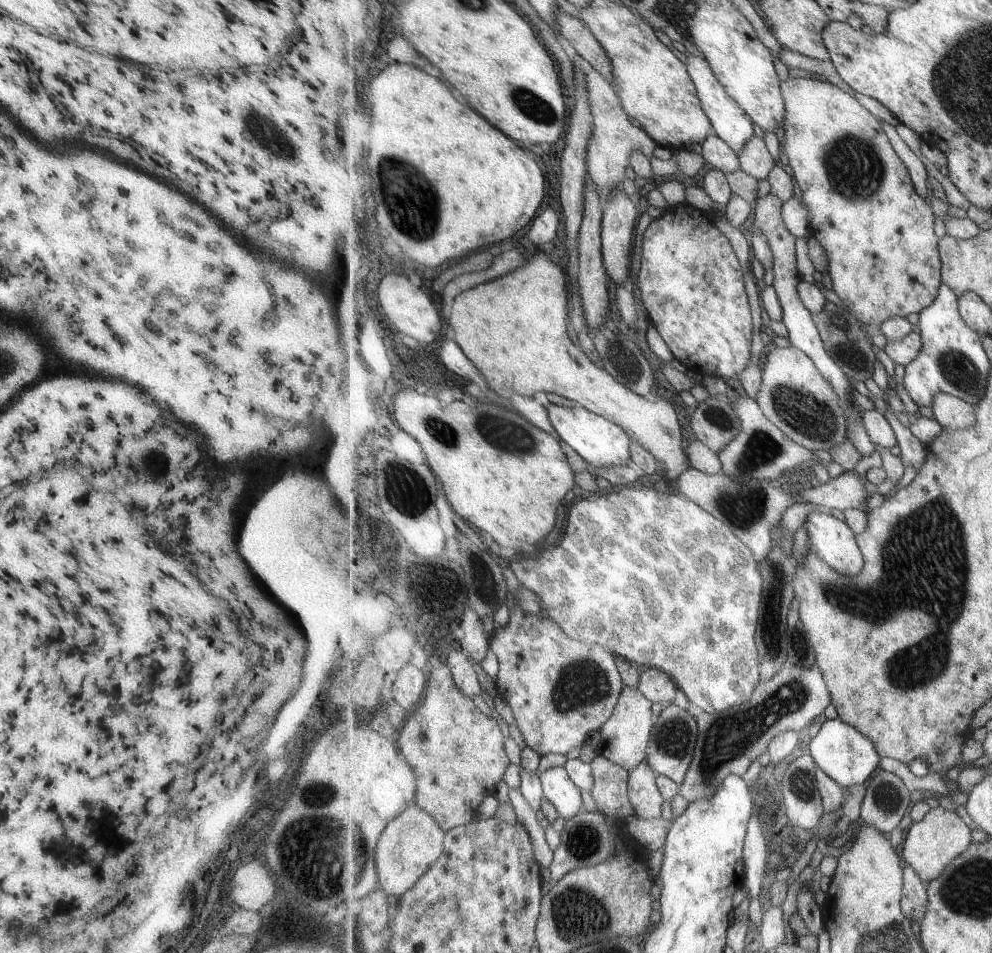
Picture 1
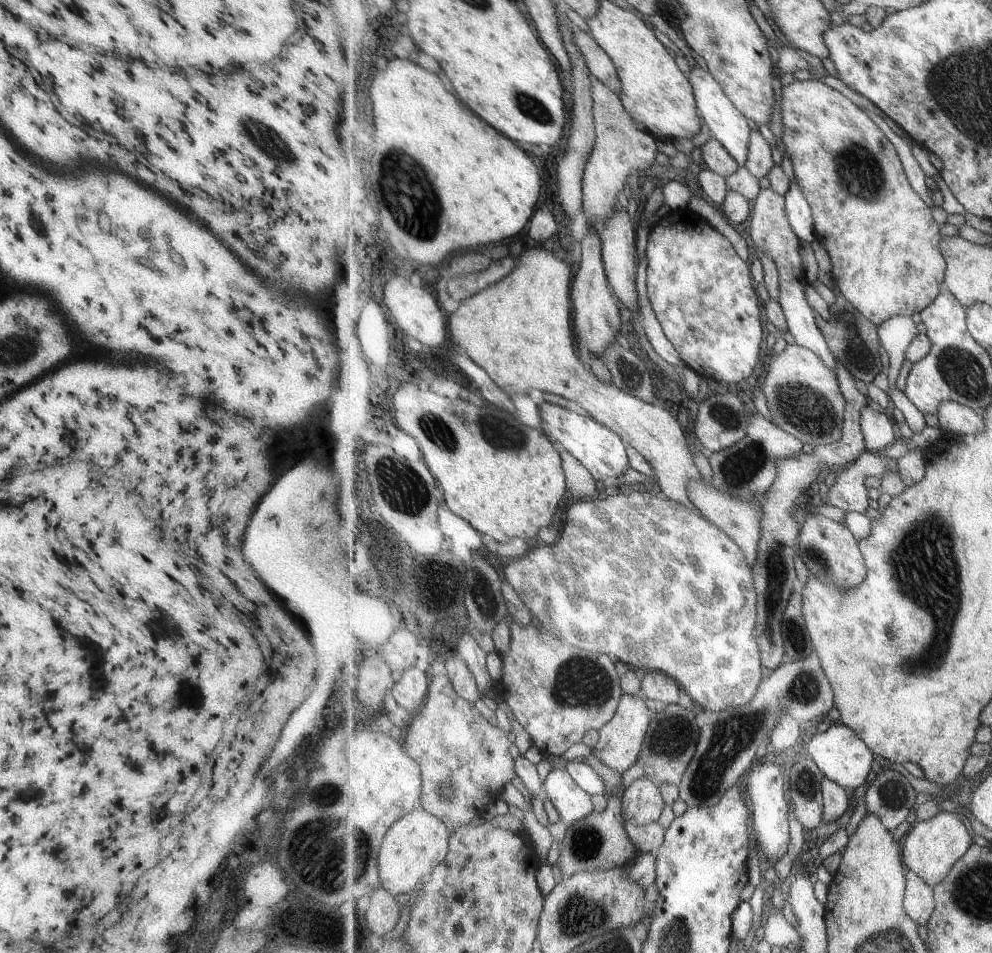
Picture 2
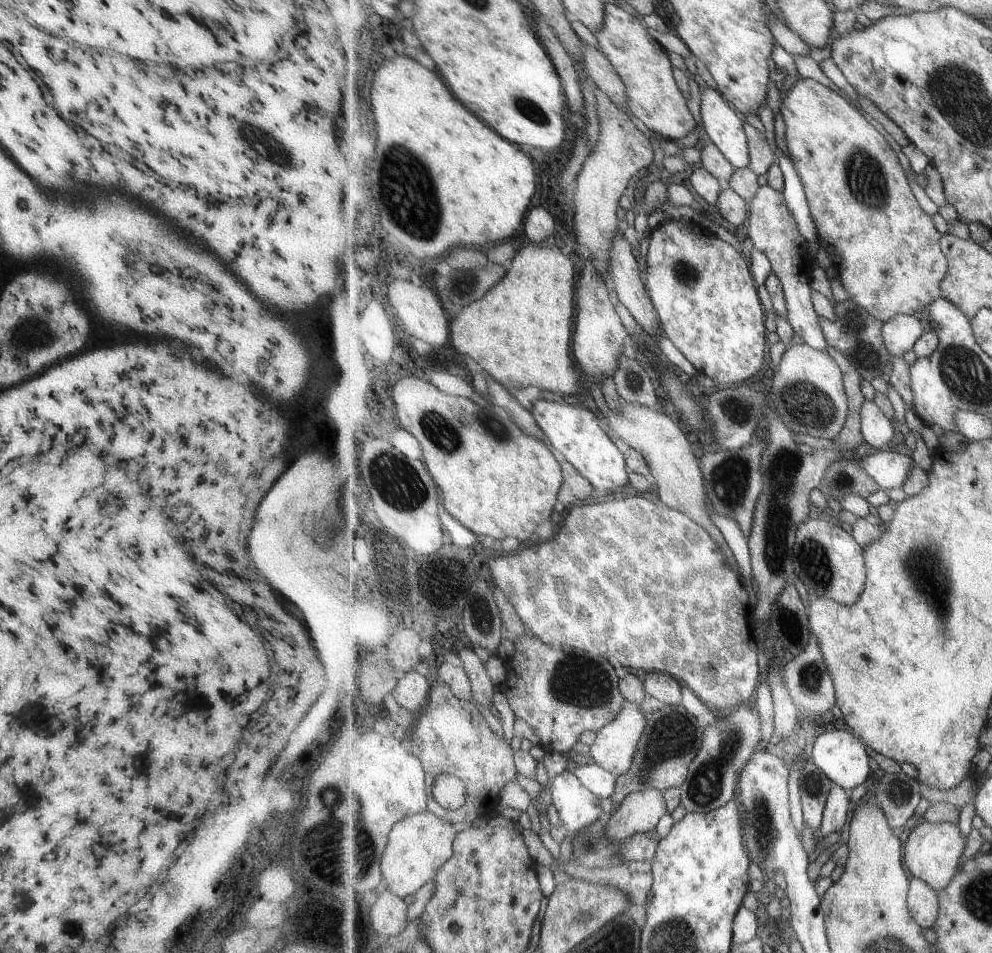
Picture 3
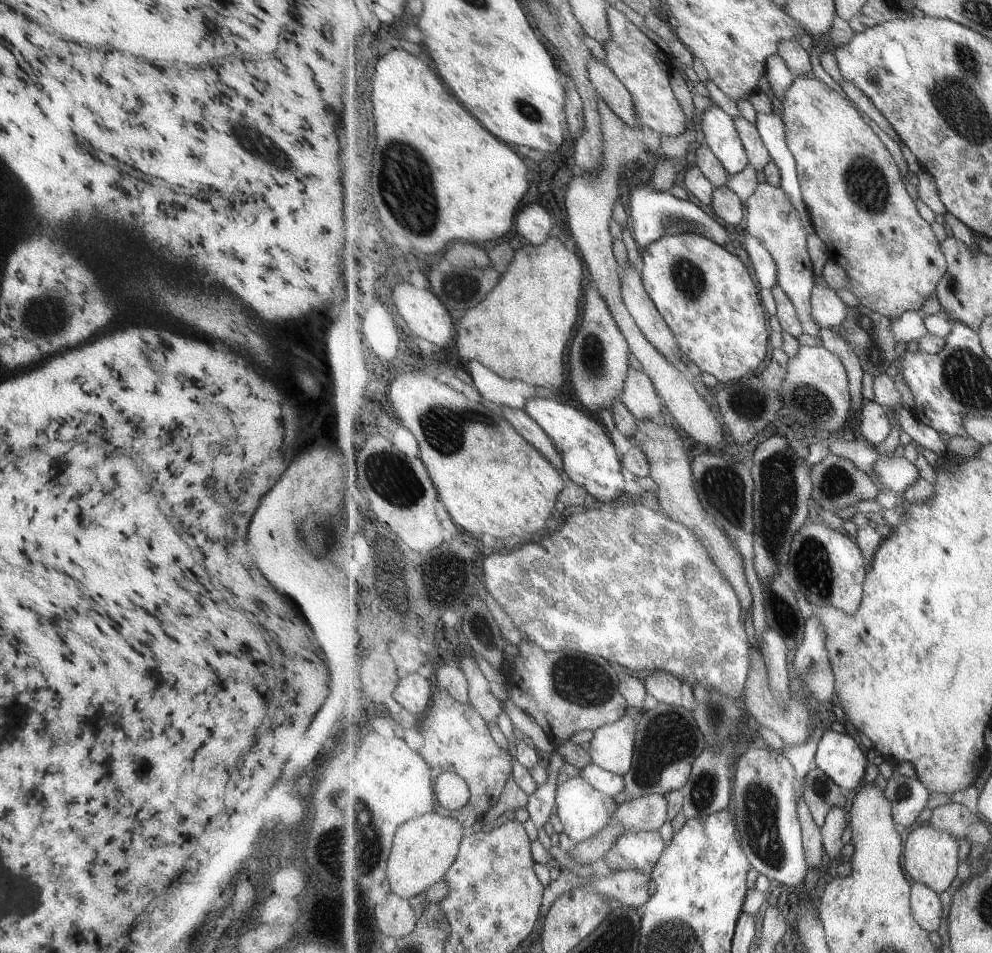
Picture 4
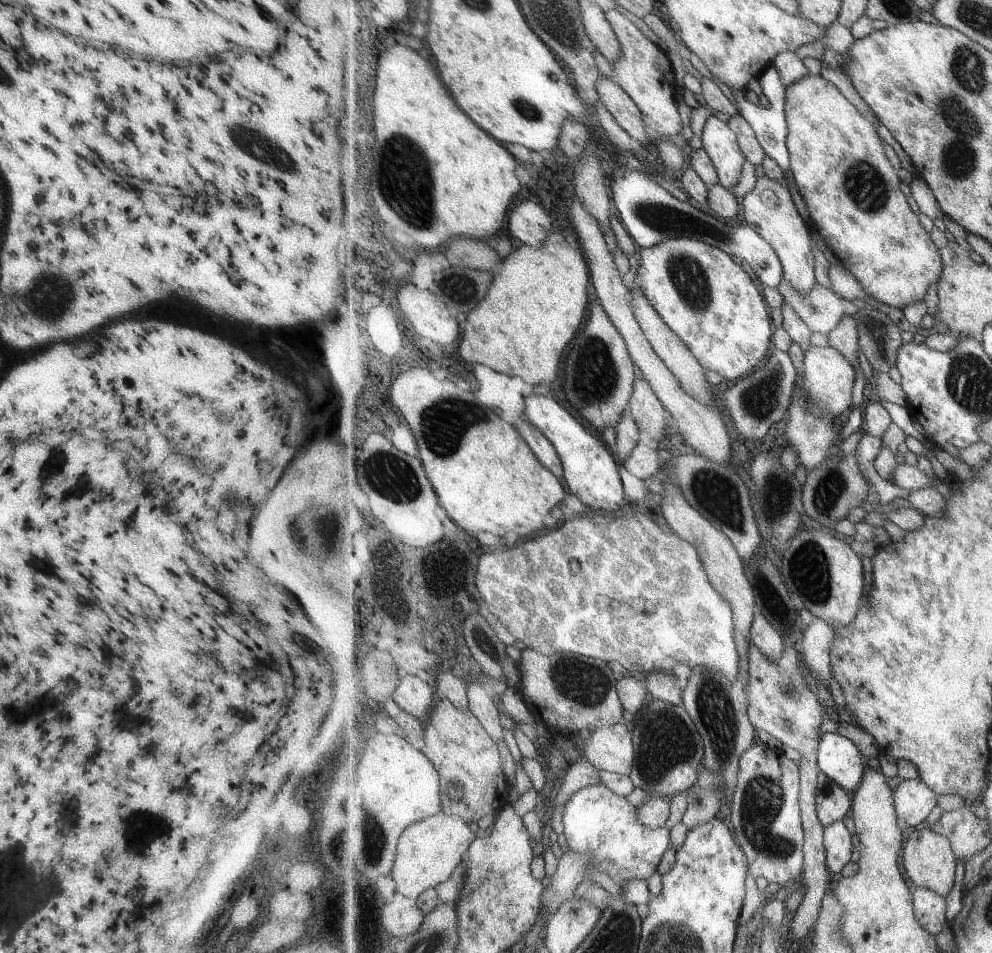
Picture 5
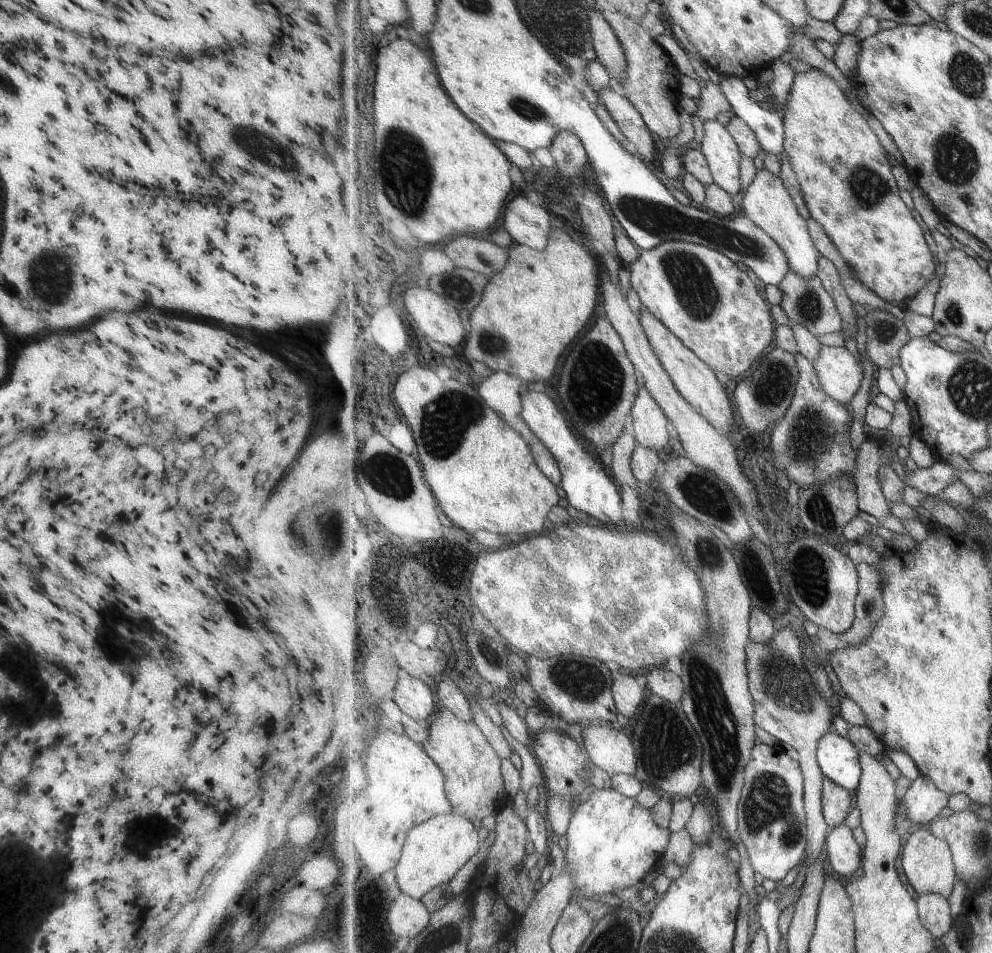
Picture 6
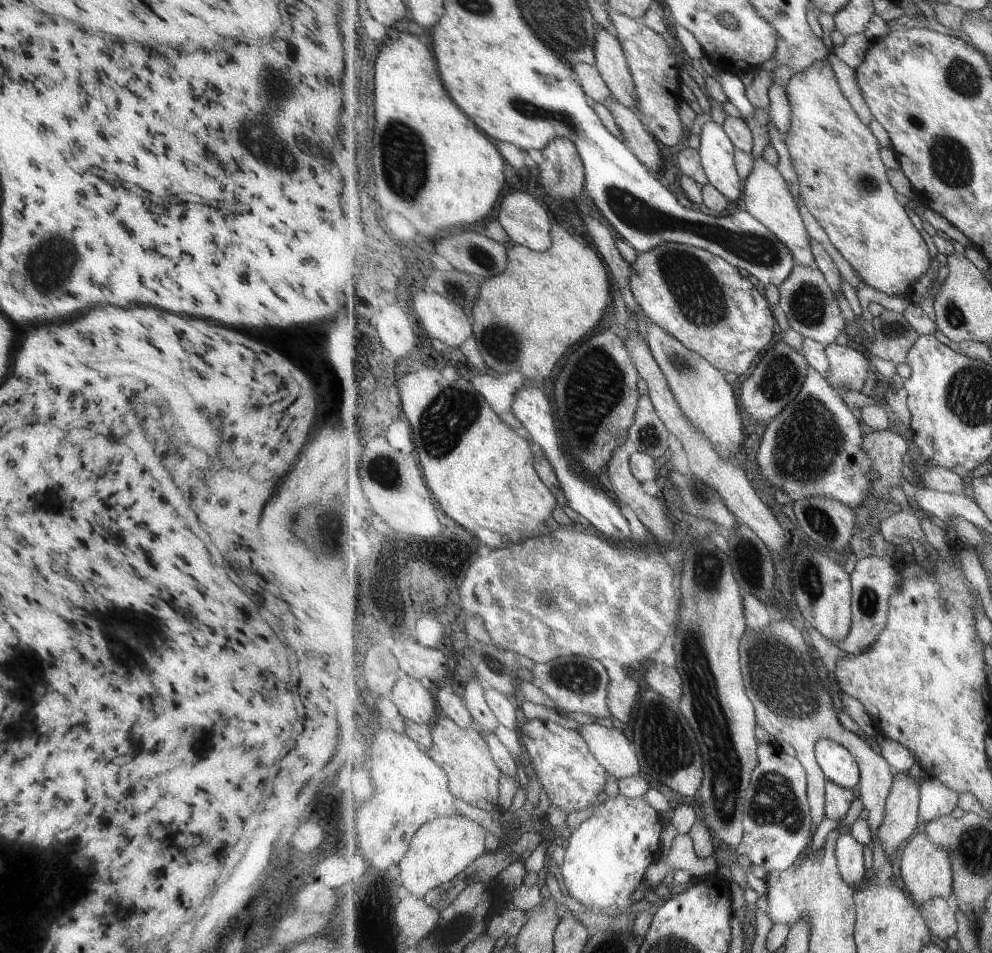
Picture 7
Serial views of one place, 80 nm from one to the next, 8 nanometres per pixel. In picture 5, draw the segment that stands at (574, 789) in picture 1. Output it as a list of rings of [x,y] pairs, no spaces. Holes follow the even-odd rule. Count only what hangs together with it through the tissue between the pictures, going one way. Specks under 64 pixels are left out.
[[[597,785],[597,786],[585,786],[579,790],[572,790],[572,794],[570,794],[569,798],[565,801],[565,804],[563,804],[563,817],[562,822],[564,823],[564,835],[566,839],[568,840],[568,844],[570,846],[570,849],[572,850],[579,850],[579,852],[587,852],[587,854],[593,854],[593,862],[591,862],[591,866],[587,869],[587,878],[588,873],[595,873],[601,872],[603,874],[606,874],[608,878],[611,878],[612,880],[617,880],[619,882],[625,882],[625,880],[633,880],[633,878],[641,878],[641,880],[649,880],[655,872],[657,873],[657,868],[659,868],[659,864],[661,864],[661,860],[663,860],[663,854],[667,852],[667,848],[669,848],[669,843],[671,841],[669,840],[669,831],[670,829],[668,827],[661,827],[657,829],[649,828],[645,826],[645,824],[641,824],[639,820],[637,820],[637,808],[627,800],[627,798],[624,798],[623,796],[615,794],[615,792],[612,792],[609,790],[607,786],[603,785]]]

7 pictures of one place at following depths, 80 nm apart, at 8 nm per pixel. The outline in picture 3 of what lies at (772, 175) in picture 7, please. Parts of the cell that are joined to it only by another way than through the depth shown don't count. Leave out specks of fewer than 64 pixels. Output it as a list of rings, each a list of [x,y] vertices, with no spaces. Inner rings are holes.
[[[763,185],[756,197],[750,202],[750,217],[748,234],[757,247],[768,255],[775,274],[783,283],[787,306],[788,320],[793,325],[796,334],[807,346],[827,352],[829,350],[823,328],[819,324],[819,316],[812,300],[811,278],[812,262],[807,240],[799,232],[797,220],[791,214],[782,191],[775,190],[771,185]]]

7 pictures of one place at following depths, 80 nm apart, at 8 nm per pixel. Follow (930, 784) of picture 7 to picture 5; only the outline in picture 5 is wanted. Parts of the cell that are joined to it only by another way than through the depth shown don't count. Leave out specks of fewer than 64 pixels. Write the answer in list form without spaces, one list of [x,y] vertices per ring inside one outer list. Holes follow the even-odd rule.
[[[901,779],[893,788],[896,798],[897,816],[905,820],[907,826],[925,826],[925,818],[939,802],[939,794],[931,790],[923,780]]]

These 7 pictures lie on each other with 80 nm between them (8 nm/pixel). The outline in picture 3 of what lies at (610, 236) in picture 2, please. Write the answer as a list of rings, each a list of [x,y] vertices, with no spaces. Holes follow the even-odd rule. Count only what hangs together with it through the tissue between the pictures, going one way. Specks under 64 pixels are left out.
[[[619,235],[614,239],[614,245],[611,249],[610,274],[611,284],[615,288],[615,292],[619,295],[621,302],[631,311],[635,320],[640,324],[651,337],[659,336],[662,330],[662,322],[660,321],[656,307],[652,298],[649,296],[646,284],[643,282],[642,270],[639,267],[636,245],[629,244],[623,236]]]

